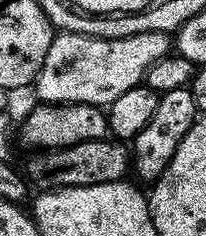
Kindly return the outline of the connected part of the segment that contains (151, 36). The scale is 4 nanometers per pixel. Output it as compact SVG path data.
M142 31L125 37L91 37L57 32L38 71L34 90L44 103L86 103L107 107L120 95L142 85L144 72L173 52L174 41L162 31Z

